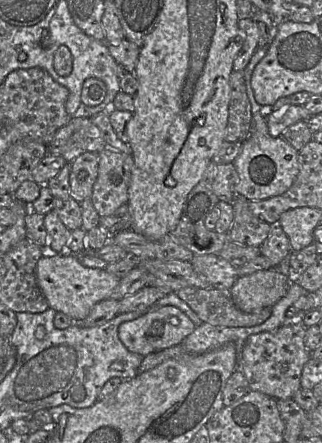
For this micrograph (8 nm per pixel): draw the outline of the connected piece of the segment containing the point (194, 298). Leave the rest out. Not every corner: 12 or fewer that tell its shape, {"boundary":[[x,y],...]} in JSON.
{"boundary":[[185,287],[177,292],[200,320],[252,327],[271,314],[243,313],[230,290]]}

